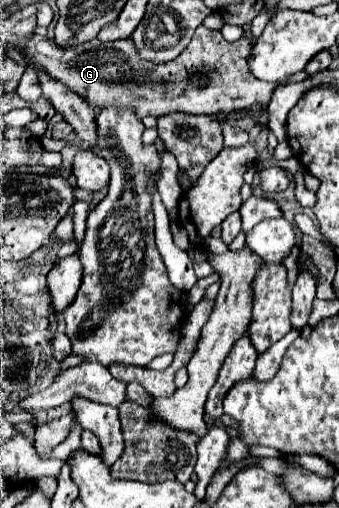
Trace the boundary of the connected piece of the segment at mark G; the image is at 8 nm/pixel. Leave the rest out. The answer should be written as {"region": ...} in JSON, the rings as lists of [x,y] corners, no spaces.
{"region":[[[204,25],[196,29],[196,35],[182,55],[156,67],[138,57],[132,39],[112,41],[106,45],[92,39],[78,47],[58,47],[52,39],[34,34],[26,43],[24,53],[32,65],[42,67],[50,77],[86,97],[94,109],[134,107],[140,113],[138,117],[160,117],[172,111],[194,115],[214,115],[218,111],[230,113],[250,105],[268,103],[276,89],[276,83],[258,81],[248,71],[250,41],[246,37],[228,43],[220,31],[206,29]]]}

